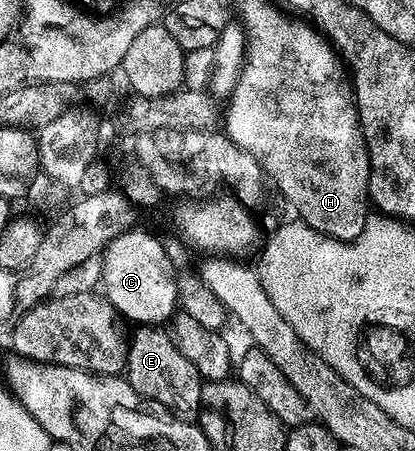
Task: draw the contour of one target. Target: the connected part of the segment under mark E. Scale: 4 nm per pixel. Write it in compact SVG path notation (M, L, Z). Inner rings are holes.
M139 326L134 329L136 332L129 336L127 346L127 364L125 369L125 379L131 383L133 390L141 394L146 400L161 402L174 416L182 420L192 422L198 421L199 409L203 406L203 386L204 379L199 375L197 366L177 350L177 346L171 341L170 335L159 326Z

